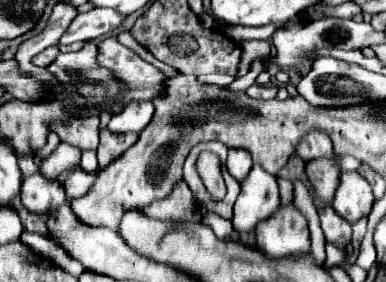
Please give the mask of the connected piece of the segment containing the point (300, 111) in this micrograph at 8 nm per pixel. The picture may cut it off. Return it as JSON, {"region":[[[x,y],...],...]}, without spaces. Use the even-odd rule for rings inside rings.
{"region":[[[180,75],[168,81],[166,93],[164,99],[152,101],[156,113],[134,147],[108,167],[100,169],[90,191],[74,199],[72,211],[86,225],[118,229],[126,209],[144,209],[152,201],[166,197],[172,191],[172,185],[182,181],[182,165],[190,147],[200,141],[222,141],[228,147],[248,149],[254,163],[262,165],[272,175],[278,175],[288,157],[296,151],[300,139],[312,129],[324,131],[332,139],[338,155],[350,155],[350,123],[358,119],[358,115],[354,115],[354,111],[358,111],[356,107],[314,107],[312,111],[306,111],[306,101],[302,97],[258,101],[250,99],[244,91],[234,93],[218,85],[202,85],[192,75]],[[174,123],[182,123],[178,137],[174,137]]]}

